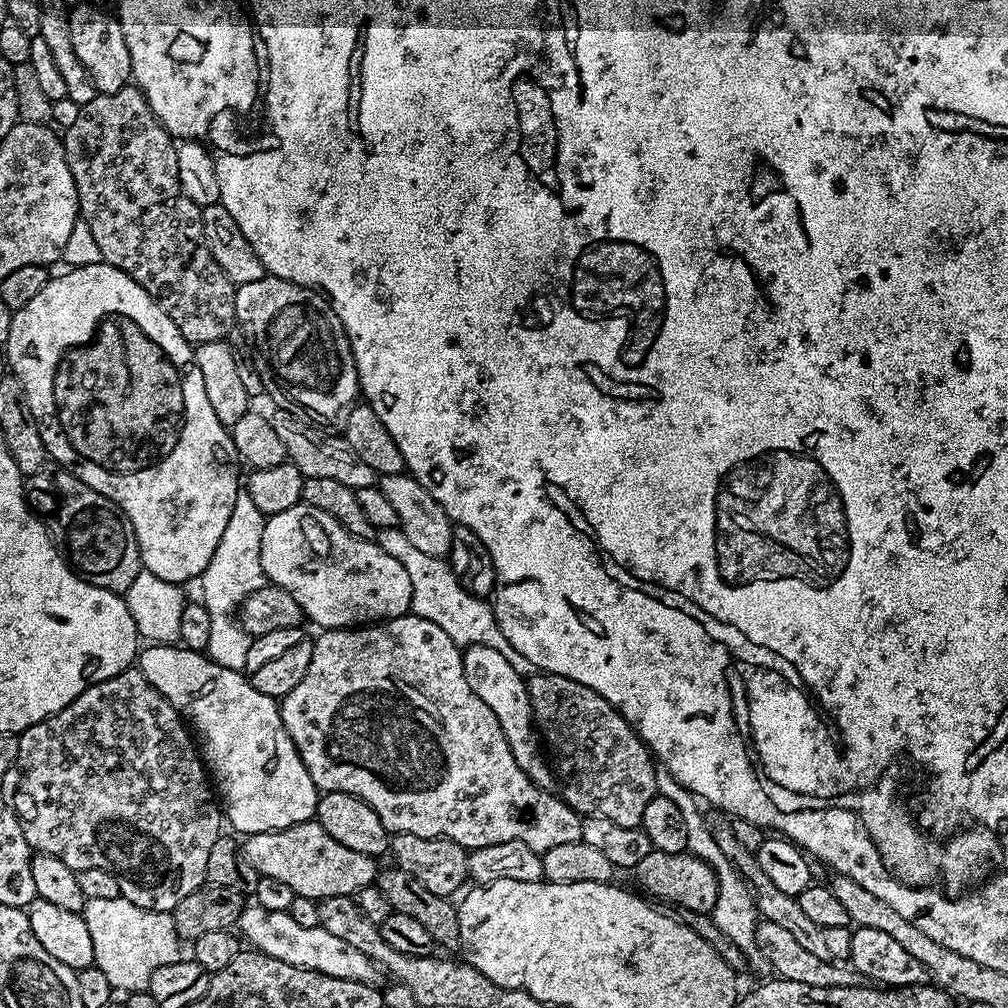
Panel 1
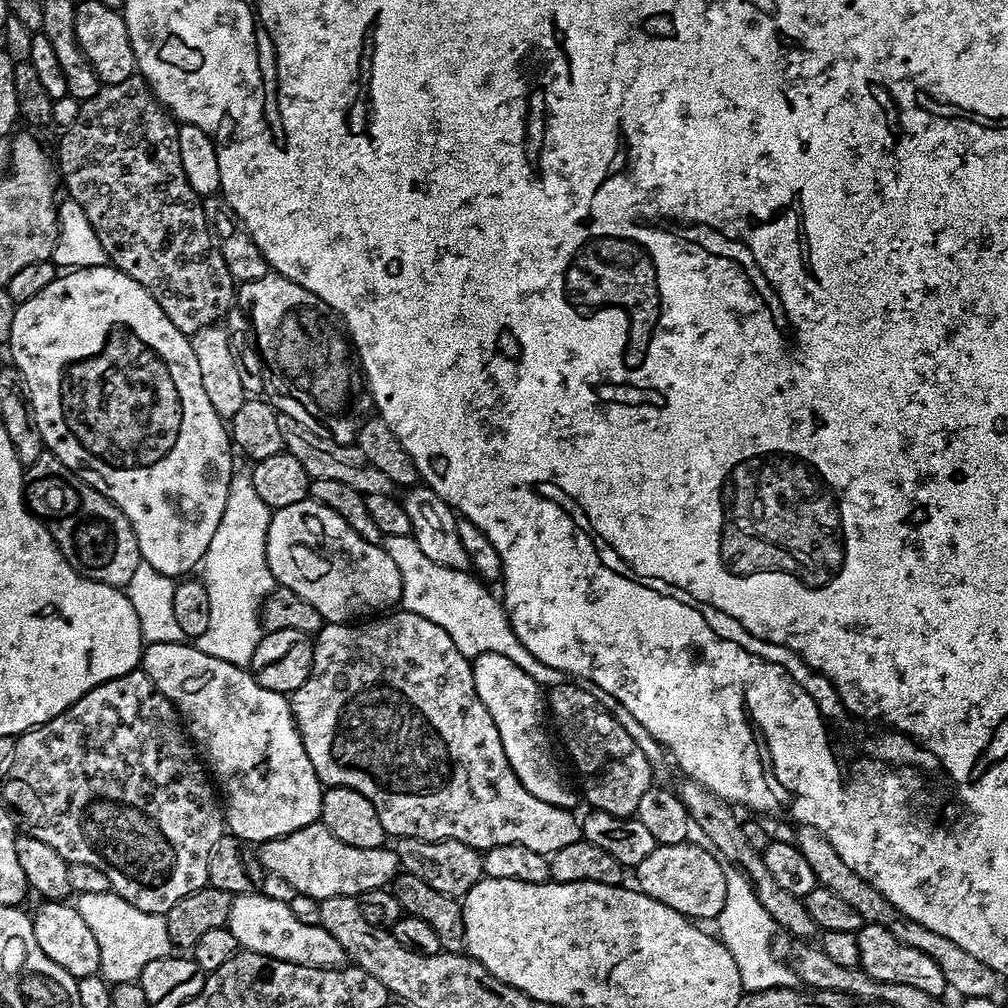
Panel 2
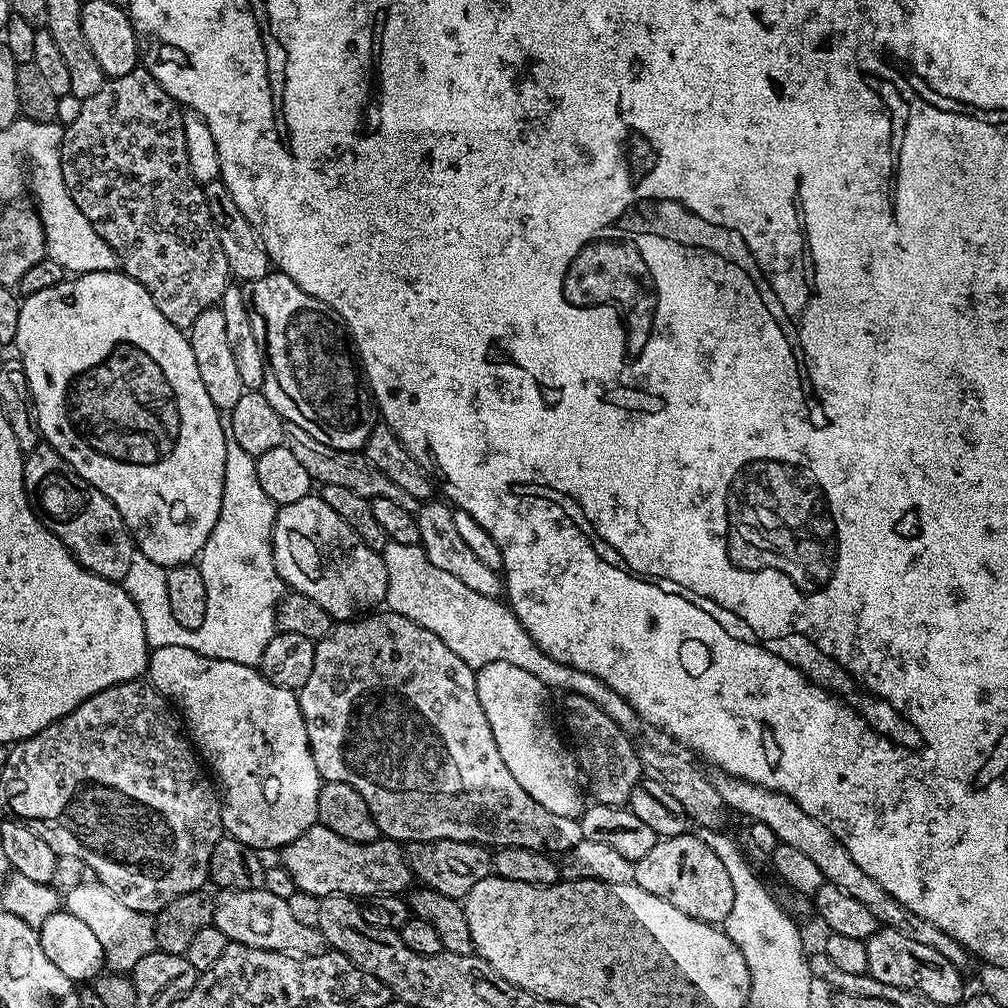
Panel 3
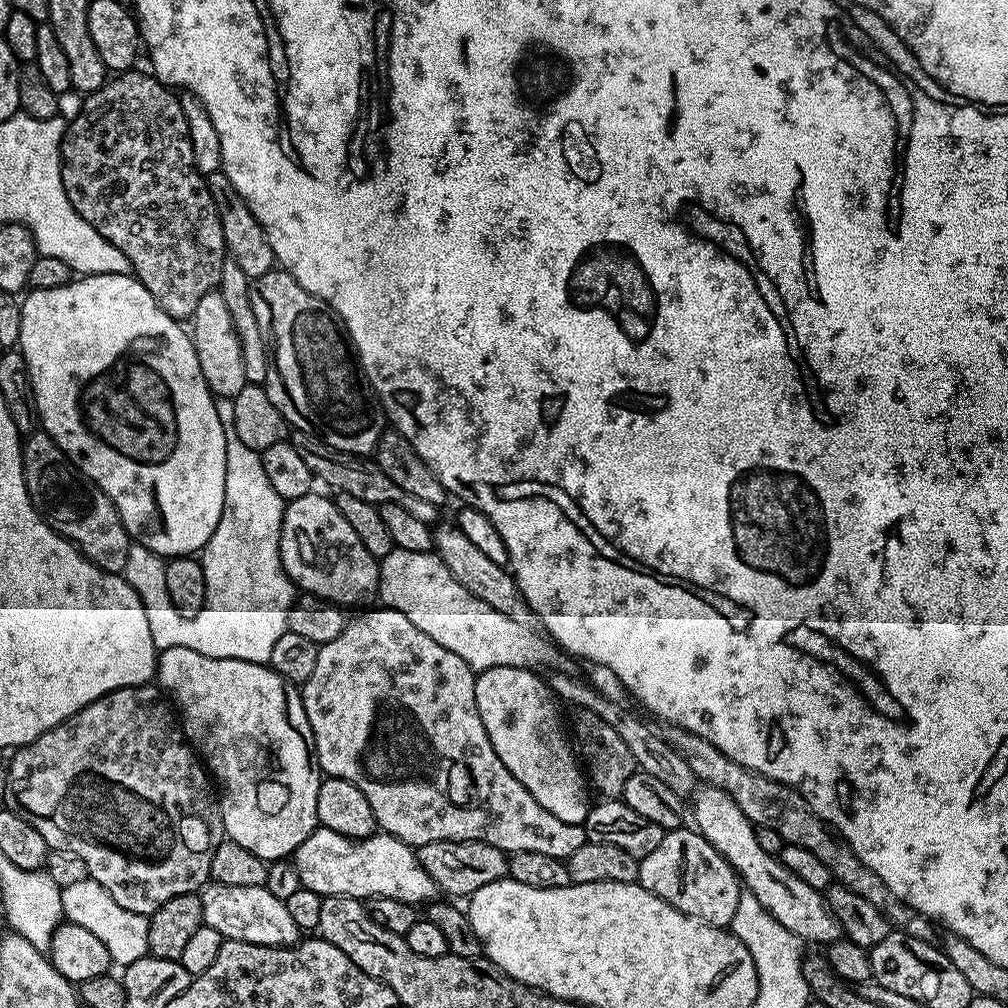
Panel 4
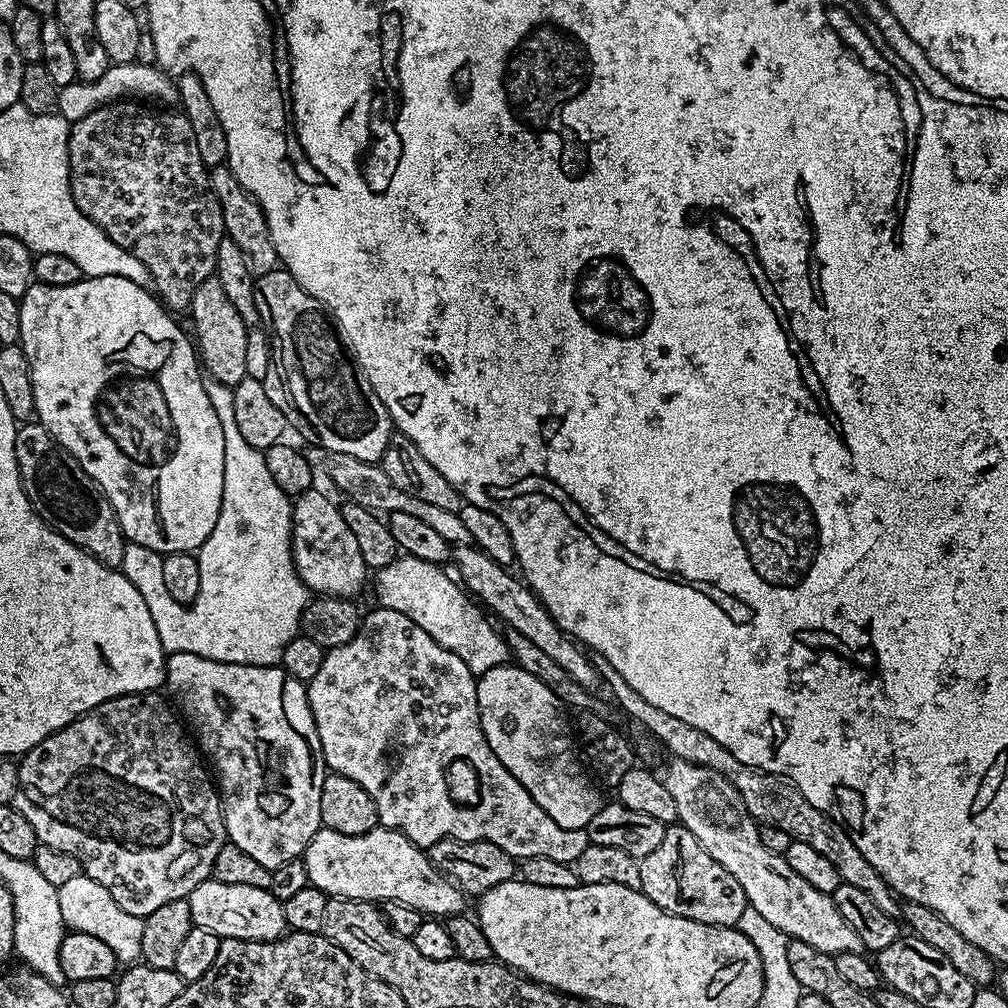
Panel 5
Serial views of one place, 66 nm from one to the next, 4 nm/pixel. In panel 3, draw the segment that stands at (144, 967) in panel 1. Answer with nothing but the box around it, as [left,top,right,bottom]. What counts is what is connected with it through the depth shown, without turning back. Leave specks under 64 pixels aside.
[62,882,156,973]

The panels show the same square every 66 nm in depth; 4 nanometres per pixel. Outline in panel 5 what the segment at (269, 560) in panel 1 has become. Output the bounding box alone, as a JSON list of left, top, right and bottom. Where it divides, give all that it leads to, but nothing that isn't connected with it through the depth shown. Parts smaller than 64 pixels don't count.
[292,490,370,597]

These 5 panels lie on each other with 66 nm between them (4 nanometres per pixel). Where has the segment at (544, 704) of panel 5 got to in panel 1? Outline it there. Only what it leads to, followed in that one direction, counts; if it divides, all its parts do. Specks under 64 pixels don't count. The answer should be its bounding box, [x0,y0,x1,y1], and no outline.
[462,644,554,785]

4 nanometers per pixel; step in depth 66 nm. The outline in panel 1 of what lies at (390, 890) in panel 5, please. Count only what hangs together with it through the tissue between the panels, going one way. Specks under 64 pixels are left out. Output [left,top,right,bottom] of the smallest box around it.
[242,819,377,902]

